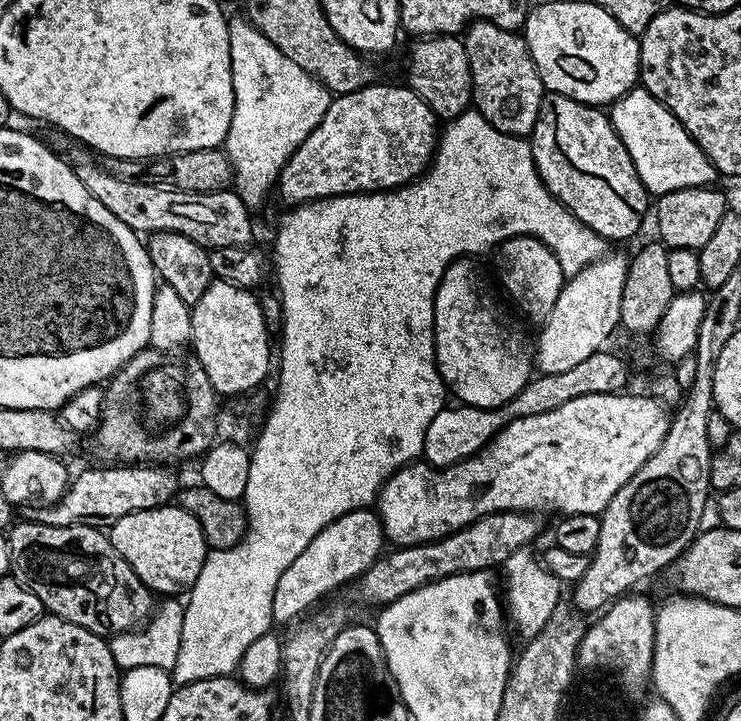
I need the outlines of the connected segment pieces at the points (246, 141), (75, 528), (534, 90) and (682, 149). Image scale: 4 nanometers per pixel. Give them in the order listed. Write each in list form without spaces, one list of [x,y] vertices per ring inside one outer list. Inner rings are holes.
[[[243,15],[232,16],[228,22],[230,38],[230,62],[232,63],[232,85],[236,101],[234,114],[230,122],[228,136],[222,145],[232,163],[234,190],[244,199],[245,204],[255,206],[264,200],[264,192],[277,187],[280,172],[288,159],[302,146],[302,142],[322,122],[326,110],[332,105],[333,97],[327,88],[323,88],[302,66],[294,66],[270,38],[266,38]]]
[[[16,522],[7,529],[11,575],[15,576],[16,581],[22,586],[38,594],[38,598],[51,615],[66,622],[74,622],[74,626],[82,626],[95,636],[105,638],[117,632],[139,629],[151,617],[154,611],[153,593],[148,591],[148,587],[138,578],[138,574],[134,574],[132,567],[120,557],[118,550],[114,550],[112,541],[99,527],[81,523],[66,526],[31,523]]]
[[[474,20],[468,25],[462,36],[466,46],[466,58],[470,58],[470,74],[472,75],[472,104],[475,111],[482,113],[486,122],[494,126],[499,132],[508,136],[531,137],[534,122],[538,118],[538,106],[546,94],[544,83],[528,53],[528,45],[524,42],[523,35],[502,30],[494,26],[489,20]]]
[[[644,87],[631,88],[627,94],[612,101],[610,119],[618,138],[622,138],[622,146],[626,146],[634,162],[634,170],[638,170],[638,178],[642,178],[653,197],[683,188],[703,188],[715,181],[712,179],[717,179],[718,173],[710,158],[706,158],[682,122],[678,122],[678,118]]]

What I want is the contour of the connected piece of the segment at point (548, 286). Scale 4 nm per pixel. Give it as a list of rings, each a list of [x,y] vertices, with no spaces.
[[[515,236],[504,240],[495,249],[496,272],[500,275],[500,284],[508,291],[508,296],[536,322],[542,322],[554,310],[558,294],[564,289],[565,276],[558,258],[542,243],[532,236]]]

